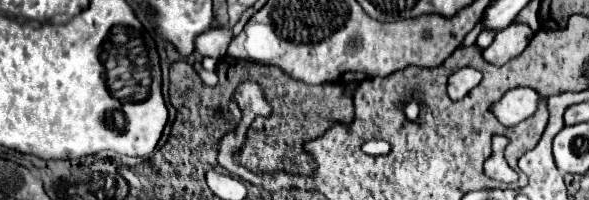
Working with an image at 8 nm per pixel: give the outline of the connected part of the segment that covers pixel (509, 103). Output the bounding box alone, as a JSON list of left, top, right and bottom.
[491,87,543,127]

